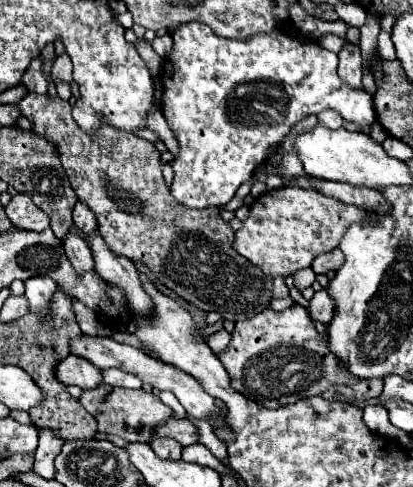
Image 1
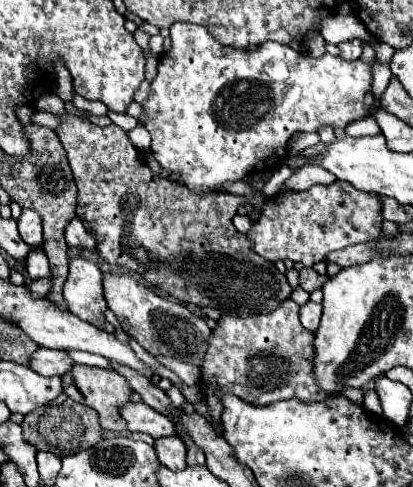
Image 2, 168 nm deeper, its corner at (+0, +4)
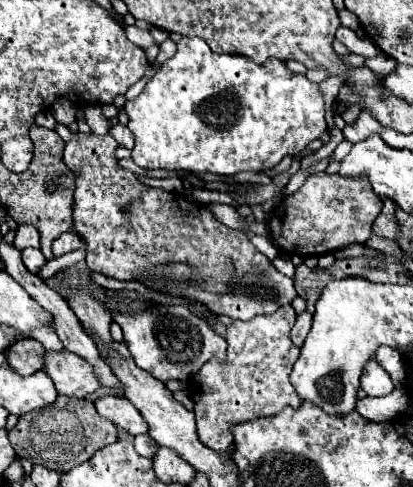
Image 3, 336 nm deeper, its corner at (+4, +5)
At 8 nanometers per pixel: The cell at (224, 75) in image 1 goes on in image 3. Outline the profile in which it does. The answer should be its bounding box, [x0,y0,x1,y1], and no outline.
[124,36,326,176]

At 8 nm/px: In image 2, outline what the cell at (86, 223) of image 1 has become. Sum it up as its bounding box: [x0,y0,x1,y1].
[66,217,96,249]

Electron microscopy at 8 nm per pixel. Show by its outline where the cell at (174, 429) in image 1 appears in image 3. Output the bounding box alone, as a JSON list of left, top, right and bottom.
[94,396,148,434]

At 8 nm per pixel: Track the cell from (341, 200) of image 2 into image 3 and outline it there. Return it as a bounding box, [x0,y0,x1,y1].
[268,172,382,256]

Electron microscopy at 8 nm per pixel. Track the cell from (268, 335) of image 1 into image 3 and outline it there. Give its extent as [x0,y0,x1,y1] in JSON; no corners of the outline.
[188,306,302,454]

